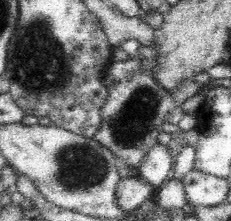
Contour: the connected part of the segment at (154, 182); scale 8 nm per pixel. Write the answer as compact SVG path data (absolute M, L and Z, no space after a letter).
M156 143L149 148L139 164L137 174L142 175L145 182L153 186L157 191L160 185L164 185L171 178L171 172L174 166L172 160L172 151L170 147L164 146L164 143Z

